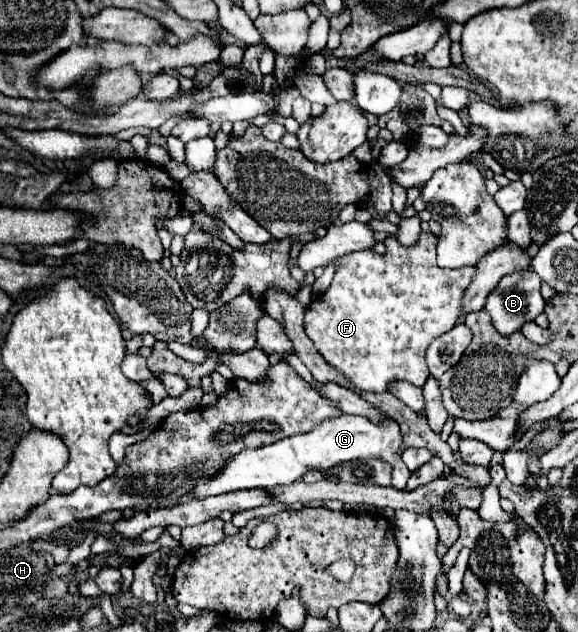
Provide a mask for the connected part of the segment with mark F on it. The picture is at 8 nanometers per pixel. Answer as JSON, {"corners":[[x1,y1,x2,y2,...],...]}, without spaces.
{"corners":[[420,234,414,246,400,246,394,236,386,238,386,254,378,256,374,250,352,252,342,258,336,258,334,280,330,288,312,300,306,308,304,324,306,334,312,338,316,350,324,360,342,372,350,384,360,392,386,392,392,382,406,380,414,386,424,386,430,376,426,366,426,350,442,332,454,328,460,320,460,300,462,290,470,284,472,268,448,270,436,264,436,236]]}

